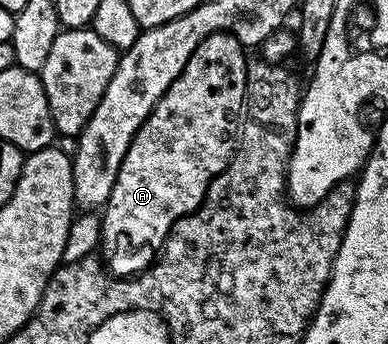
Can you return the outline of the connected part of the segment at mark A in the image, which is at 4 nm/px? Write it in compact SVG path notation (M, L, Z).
M210 33L196 47L184 71L168 87L157 106L133 137L120 167L116 186L106 202L100 220L100 255L113 276L135 276L150 267L165 246L171 227L202 205L209 183L226 169L237 150L240 118L246 103L245 92L214 93L214 81L245 82L247 50L230 33Z

